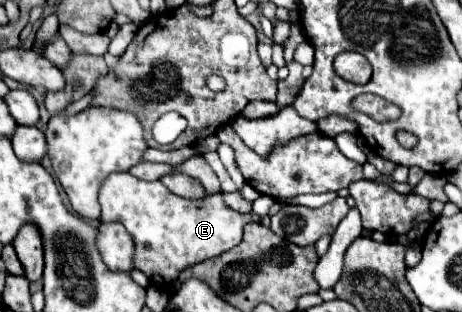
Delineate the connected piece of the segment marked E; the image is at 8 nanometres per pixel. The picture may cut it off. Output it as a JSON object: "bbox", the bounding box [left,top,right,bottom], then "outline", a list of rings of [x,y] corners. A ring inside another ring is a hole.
{"bbox":[98,172,260,286],"outline":[[[128,172],[110,174],[98,194],[102,222],[120,222],[134,242],[134,268],[148,274],[156,286],[168,286],[178,274],[198,262],[216,258],[242,242],[242,228],[260,216],[238,214],[222,202],[222,194],[208,198],[180,198],[164,188],[162,182],[144,182]]]}

